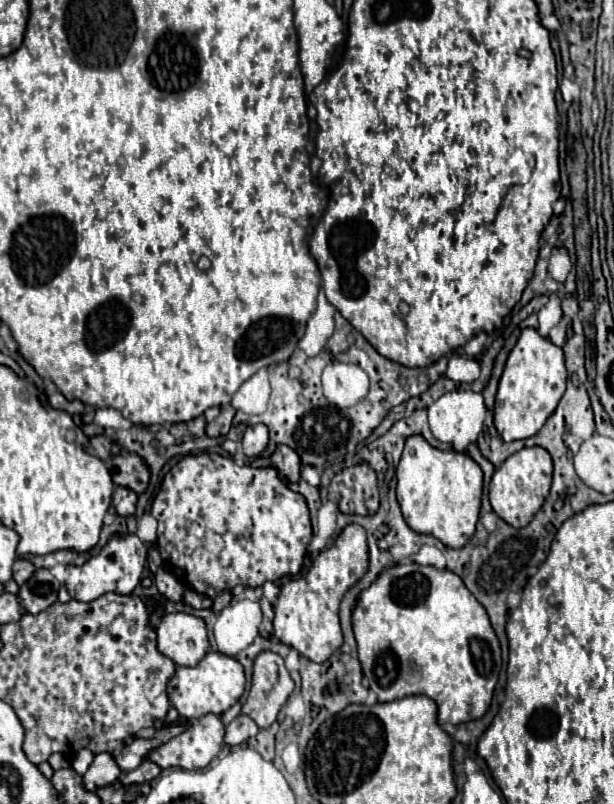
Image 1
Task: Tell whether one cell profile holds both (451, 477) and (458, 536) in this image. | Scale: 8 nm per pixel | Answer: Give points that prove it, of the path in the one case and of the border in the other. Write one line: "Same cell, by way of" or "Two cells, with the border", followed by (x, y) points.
Same cell, by way of (456, 517)

